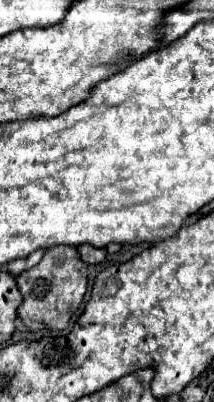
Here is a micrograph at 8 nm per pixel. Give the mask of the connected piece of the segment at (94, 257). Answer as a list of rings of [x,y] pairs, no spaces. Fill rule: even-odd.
[[[83,244],[83,248],[79,248],[79,254],[85,264],[95,266],[95,264],[103,262],[103,258],[107,256],[107,250],[105,248],[91,248],[89,244]]]

